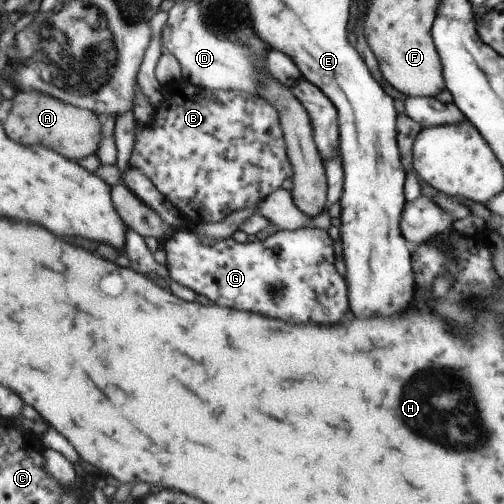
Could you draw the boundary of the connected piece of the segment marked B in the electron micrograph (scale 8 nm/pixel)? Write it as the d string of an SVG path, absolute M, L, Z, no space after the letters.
M181 78L179 83L163 89L165 98L158 108L154 109L152 120L144 127L135 126L135 142L130 159L129 167L139 169L147 175L155 186L182 212L187 210L187 214L195 214L199 222L217 222L226 219L231 213L236 213L241 209L253 209L263 199L273 195L275 191L281 189L283 182L289 178L294 178L294 168L289 160L288 146L284 137L284 130L280 121L279 111L263 97L255 93L237 91L235 89L206 89L193 84L189 79Z

